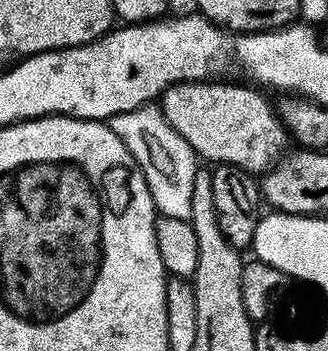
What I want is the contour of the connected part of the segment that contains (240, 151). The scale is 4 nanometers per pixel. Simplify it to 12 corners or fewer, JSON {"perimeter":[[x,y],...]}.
{"perimeter":[[177,82],[159,108],[194,154],[264,175],[291,135],[260,89]]}

